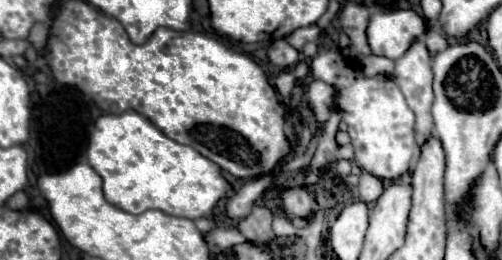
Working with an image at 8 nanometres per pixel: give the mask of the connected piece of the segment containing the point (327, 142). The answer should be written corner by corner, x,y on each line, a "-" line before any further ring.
333,109
331,111
331,117
325,123
323,135
319,139
317,151
315,151
313,159
311,159
311,167
313,169
323,169
323,167
331,165
331,161
335,161
335,159
353,159
353,147
351,145
339,147
335,143
335,133
337,133
337,127
341,123
341,117
343,117
341,109

